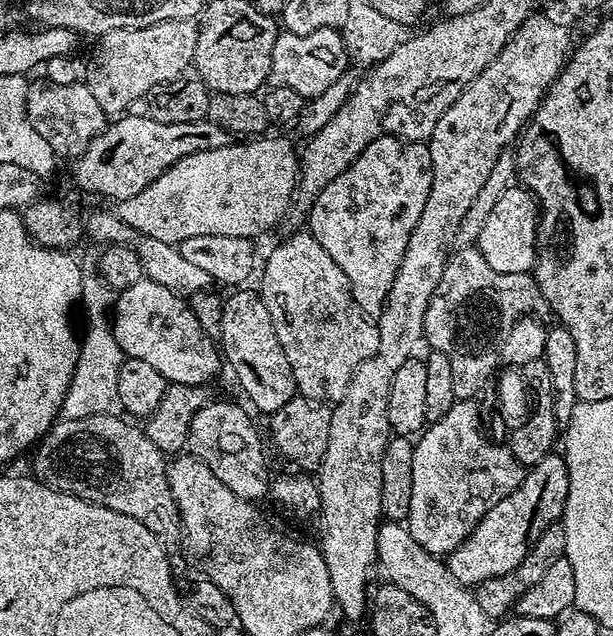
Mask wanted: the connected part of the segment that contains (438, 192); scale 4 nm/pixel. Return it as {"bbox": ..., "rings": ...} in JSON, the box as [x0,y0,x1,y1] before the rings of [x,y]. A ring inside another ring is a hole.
{"bbox":[315,16,570,620],"rings":[[[528,16],[519,26],[517,33],[509,39],[507,46],[503,46],[501,53],[465,87],[459,98],[455,98],[443,118],[435,122],[435,130],[429,135],[427,143],[431,154],[433,181],[431,194],[427,194],[427,206],[423,206],[423,214],[419,214],[419,222],[415,222],[415,230],[411,230],[411,238],[407,242],[403,262],[395,274],[395,282],[391,282],[391,290],[387,294],[381,315],[376,317],[379,346],[375,354],[367,358],[367,362],[363,362],[359,370],[355,370],[345,397],[336,401],[331,411],[331,430],[327,434],[327,454],[323,454],[323,462],[315,473],[321,499],[319,547],[323,562],[327,562],[327,574],[331,574],[334,605],[339,612],[341,608],[342,614],[349,620],[357,620],[360,616],[362,619],[366,615],[367,593],[370,591],[369,571],[377,564],[377,530],[383,520],[383,450],[391,438],[387,402],[391,398],[391,381],[395,378],[395,370],[399,370],[403,362],[414,359],[416,352],[413,351],[416,350],[417,343],[422,343],[427,306],[431,302],[431,294],[435,294],[435,286],[439,286],[439,278],[443,278],[443,266],[449,261],[449,253],[454,251],[453,243],[455,234],[459,234],[459,222],[463,222],[467,209],[478,196],[487,174],[491,174],[499,154],[518,139],[519,133],[532,120],[534,112],[542,107],[547,93],[554,87],[570,56],[569,32],[563,25],[556,24],[549,16]]]}

